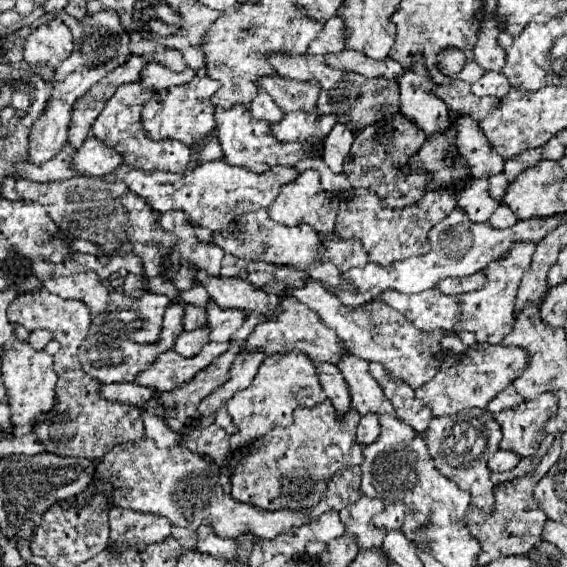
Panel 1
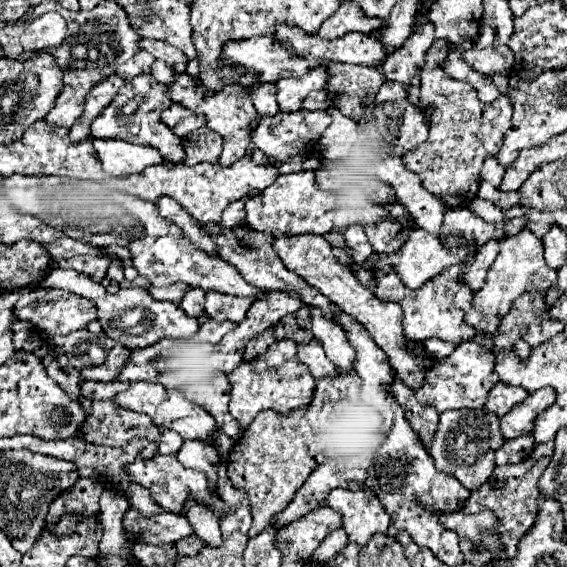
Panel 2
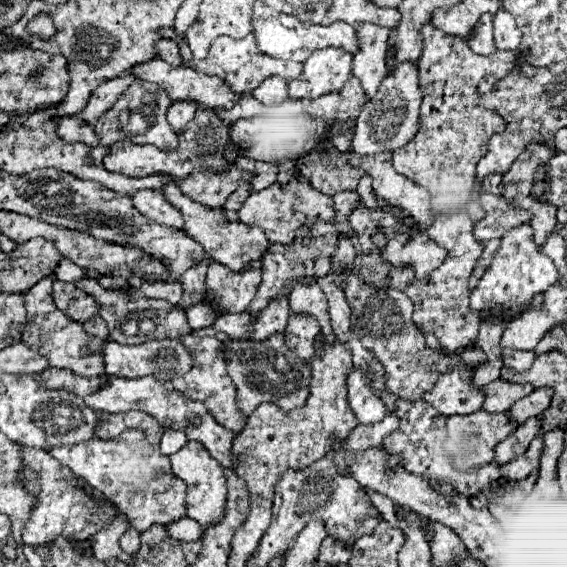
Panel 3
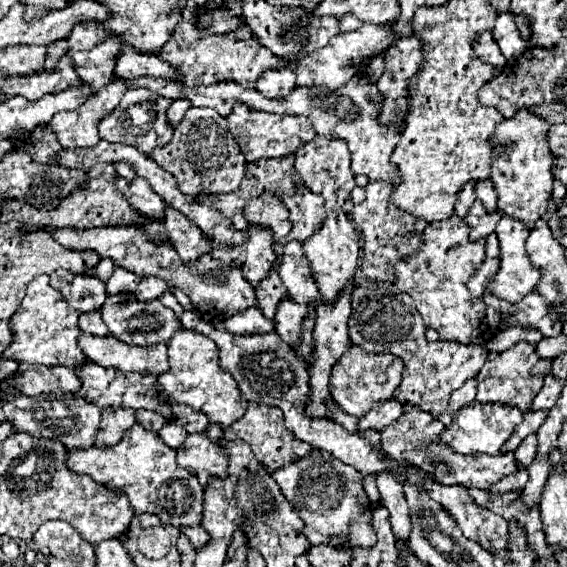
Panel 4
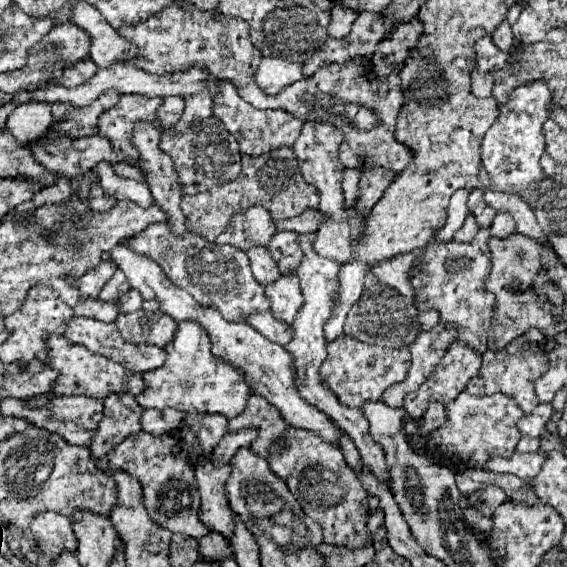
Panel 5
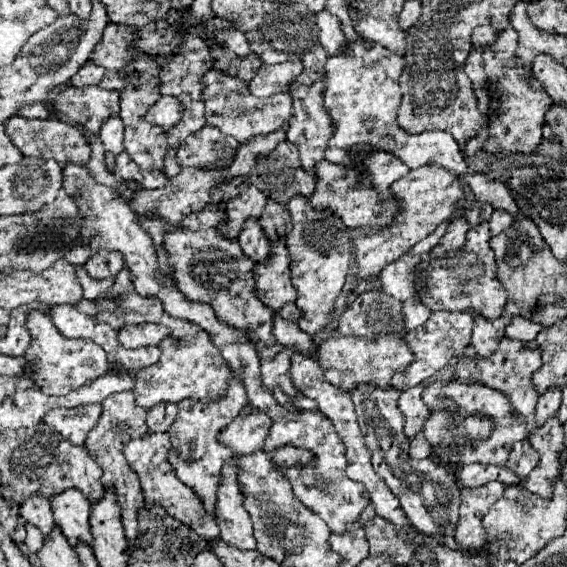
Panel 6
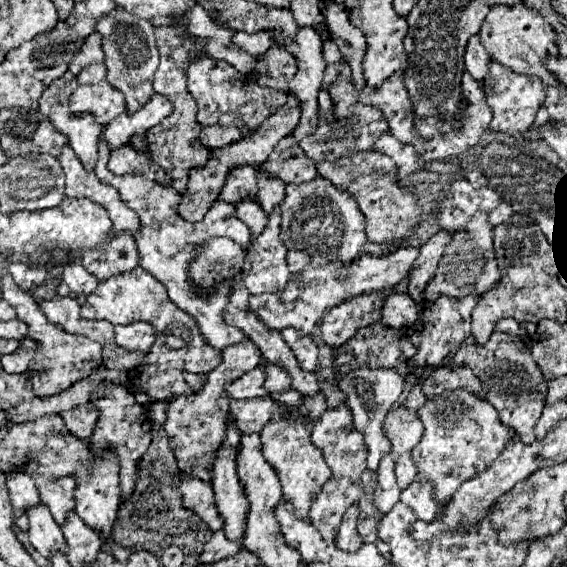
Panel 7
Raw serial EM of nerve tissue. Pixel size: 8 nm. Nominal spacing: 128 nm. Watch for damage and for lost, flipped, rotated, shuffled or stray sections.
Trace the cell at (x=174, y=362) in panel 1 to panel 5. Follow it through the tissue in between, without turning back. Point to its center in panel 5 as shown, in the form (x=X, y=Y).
(x=102, y=338)

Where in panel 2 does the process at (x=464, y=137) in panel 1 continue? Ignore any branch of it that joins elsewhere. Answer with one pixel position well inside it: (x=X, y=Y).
(x=492, y=173)

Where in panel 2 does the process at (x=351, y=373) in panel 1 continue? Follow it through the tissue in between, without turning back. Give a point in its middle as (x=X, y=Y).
(x=328, y=331)

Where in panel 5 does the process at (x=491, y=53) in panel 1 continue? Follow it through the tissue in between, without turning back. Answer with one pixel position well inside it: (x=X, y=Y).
(x=442, y=122)

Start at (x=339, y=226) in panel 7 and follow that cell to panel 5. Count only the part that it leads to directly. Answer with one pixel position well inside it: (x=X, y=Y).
(x=319, y=277)

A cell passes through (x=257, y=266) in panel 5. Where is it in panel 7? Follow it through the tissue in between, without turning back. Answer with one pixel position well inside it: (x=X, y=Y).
(x=249, y=210)

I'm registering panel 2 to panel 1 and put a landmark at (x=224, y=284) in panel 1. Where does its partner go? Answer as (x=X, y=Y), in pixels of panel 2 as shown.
(x=224, y=284)

